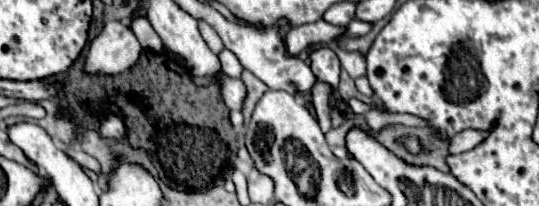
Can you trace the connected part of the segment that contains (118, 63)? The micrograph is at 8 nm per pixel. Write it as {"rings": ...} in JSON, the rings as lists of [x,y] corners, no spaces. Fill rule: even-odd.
{"rings":[[[108,20],[102,32],[90,42],[86,56],[86,72],[92,74],[118,74],[136,64],[142,52],[134,32],[120,20]]]}

